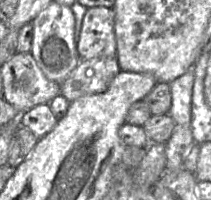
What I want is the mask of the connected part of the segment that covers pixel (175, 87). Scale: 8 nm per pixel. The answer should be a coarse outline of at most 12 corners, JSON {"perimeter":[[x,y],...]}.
{"perimeter":[[194,69],[169,84],[168,114],[176,125],[191,125]]}

